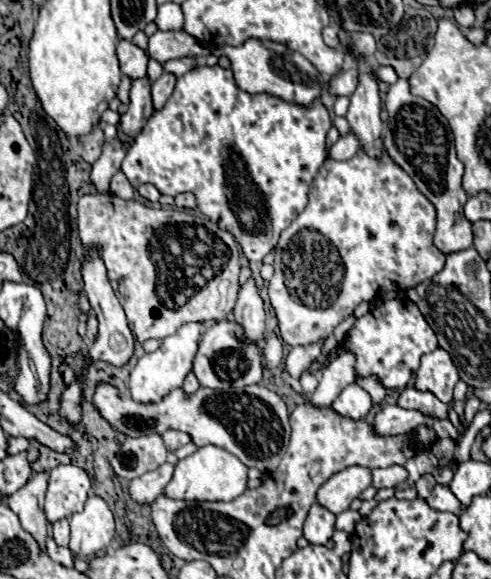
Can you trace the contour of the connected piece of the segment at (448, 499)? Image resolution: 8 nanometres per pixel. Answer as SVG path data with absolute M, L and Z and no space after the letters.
M436 484L432 494L430 494L430 498L426 502L434 510L444 510L444 512L460 514L460 502L456 500L456 496L452 496L452 492L448 492L448 486Z

